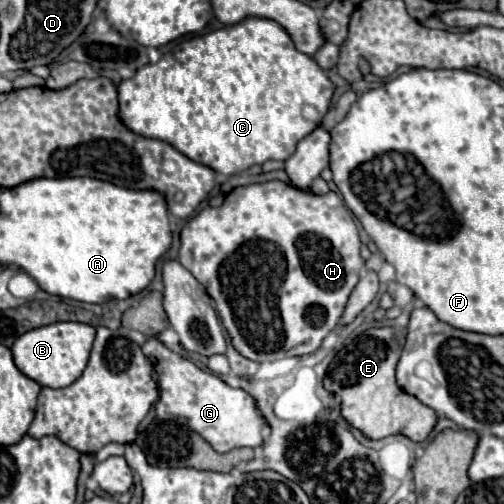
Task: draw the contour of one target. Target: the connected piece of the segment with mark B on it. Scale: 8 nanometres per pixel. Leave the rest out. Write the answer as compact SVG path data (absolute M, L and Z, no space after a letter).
M56 322L56 324L34 328L34 330L22 334L12 344L14 364L18 366L18 370L22 374L36 380L40 386L66 388L74 380L78 380L80 374L84 372L88 358L90 358L94 334L96 334L96 330L82 322Z

